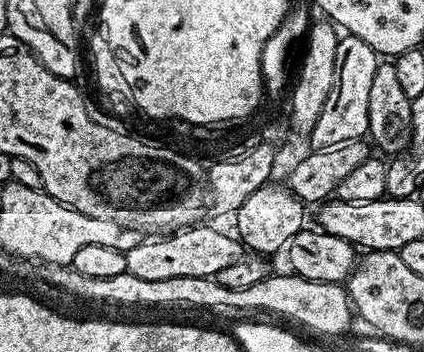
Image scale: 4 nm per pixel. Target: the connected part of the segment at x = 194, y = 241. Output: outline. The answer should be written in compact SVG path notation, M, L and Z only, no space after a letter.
M183 227L170 235L143 237L132 249L126 251L126 271L143 281L165 281L167 277L217 277L220 269L236 265L244 254L244 248L233 234L225 235L214 227Z

